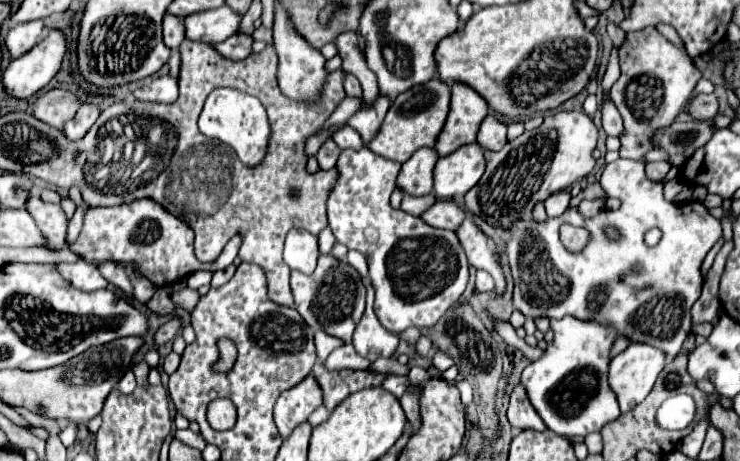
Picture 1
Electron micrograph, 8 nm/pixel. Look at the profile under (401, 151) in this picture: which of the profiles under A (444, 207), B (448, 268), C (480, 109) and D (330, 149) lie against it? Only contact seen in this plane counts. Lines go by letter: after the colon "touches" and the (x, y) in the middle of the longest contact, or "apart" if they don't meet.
A: apart
B: touches (382, 156)
C: touches (447, 116)
D: apart

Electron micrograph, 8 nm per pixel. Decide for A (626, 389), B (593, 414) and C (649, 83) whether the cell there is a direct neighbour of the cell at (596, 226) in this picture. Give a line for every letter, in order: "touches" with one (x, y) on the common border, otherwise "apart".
A: touches (653, 346)
B: touches (589, 319)
C: touches (632, 159)

